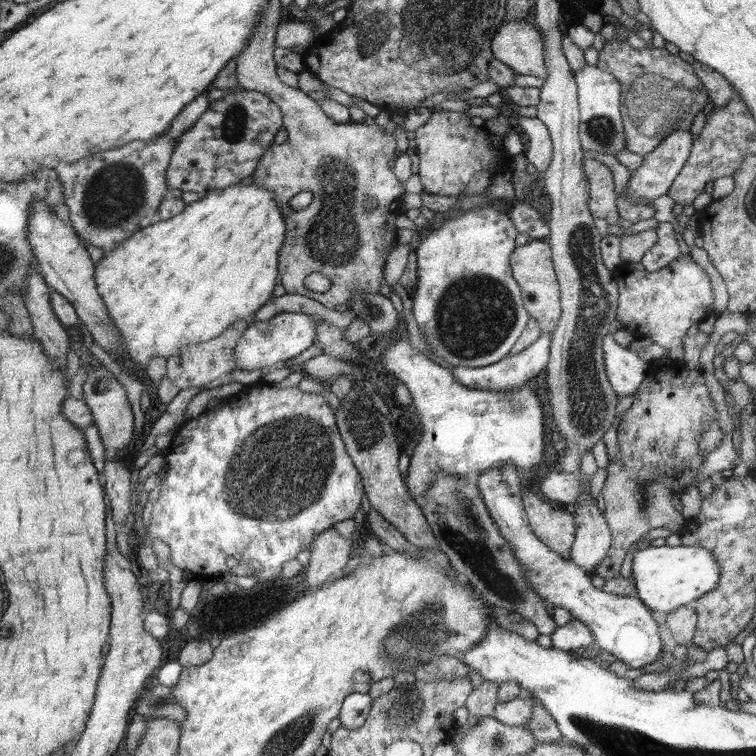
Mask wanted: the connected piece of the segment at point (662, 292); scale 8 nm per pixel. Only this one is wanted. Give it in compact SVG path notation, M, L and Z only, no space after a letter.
M680 255L661 271L648 272L642 265L634 262L622 262L613 272L616 283L619 284L619 307L617 320L622 323L622 329L637 338L652 338L653 342L669 350L668 357L673 361L682 360L684 337L691 326L699 325L714 313L714 294L711 280L700 265L692 260L690 255Z

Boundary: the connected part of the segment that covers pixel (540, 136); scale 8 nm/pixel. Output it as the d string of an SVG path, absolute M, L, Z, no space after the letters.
M515 114L514 126L520 126L528 136L528 149L525 151L527 162L536 168L535 177L544 172L551 164L553 157L553 142L547 126L538 117L528 118Z

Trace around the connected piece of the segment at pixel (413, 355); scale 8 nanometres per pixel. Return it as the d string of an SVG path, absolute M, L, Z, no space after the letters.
M404 336L401 340L400 338L398 338L398 340L392 340L392 342L384 348L381 360L383 367L386 368L390 374L393 374L400 382L403 382L410 391L413 400L412 404L415 406L415 410L417 412L416 415L419 417L419 422L421 422L419 426L422 426L420 441L414 448L412 456L409 456L409 467L404 475L407 477L407 490L410 497L412 497L411 494L423 496L423 492L431 486L433 478L435 478L435 474L437 474L439 470L441 470L441 472L445 472L446 474L454 474L456 476L465 477L467 474L472 474L472 472L483 473L495 466L512 465L524 472L524 470L532 470L532 468L536 468L536 466L540 464L540 460L542 460L542 448L544 448L544 430L546 430L546 428L544 428L544 420L542 420L542 418L544 418L544 410L542 410L542 404L540 404L540 400L538 400L538 396L536 396L537 393L534 392L530 386L527 386L527 384L530 383L522 385L520 389L512 389L512 391L504 393L490 390L473 390L470 387L463 386L463 384L455 377L452 370L438 365L436 362L428 359L428 357L426 357L423 353L420 353L418 349L412 347L408 336Z

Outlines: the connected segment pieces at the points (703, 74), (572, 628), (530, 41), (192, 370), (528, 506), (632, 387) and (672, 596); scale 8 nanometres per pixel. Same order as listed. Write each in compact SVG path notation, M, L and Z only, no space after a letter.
M694 61L691 64L706 87L709 98L715 106L722 108L726 106L733 98L739 95L739 92L726 80L726 77L717 70L710 68L707 64L700 61Z
M572 618L566 626L555 627L551 639L554 648L574 654L595 643L590 629L575 618Z
M520 19L504 20L492 41L495 58L517 74L545 78L544 39L531 23Z
M240 321L234 323L231 328L225 330L220 337L211 339L208 342L189 344L175 356L169 356L164 368L170 382L178 387L180 391L188 388L199 388L212 383L216 378L229 375L235 370L235 346L242 338L244 330L252 323Z
M524 488L523 502L532 532L553 551L558 551L565 559L570 559L569 554L576 539L575 516L564 510L550 508L546 502L536 498L530 488Z
M608 334L603 338L603 361L606 363L607 379L612 390L624 396L634 396L640 388L642 380L648 376L650 361L644 360L629 347L622 347Z
M648 545L645 549L636 550L632 558L631 576L635 582L637 597L650 609L656 612L675 612L682 606L691 605L714 590L719 584L719 563L711 550L702 546L653 546Z

